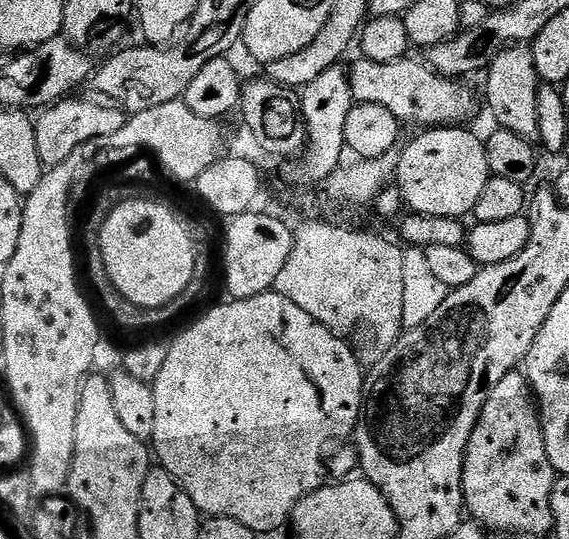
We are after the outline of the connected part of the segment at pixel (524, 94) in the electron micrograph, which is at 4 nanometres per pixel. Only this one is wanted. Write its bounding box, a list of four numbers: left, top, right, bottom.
[485,45,542,143]

